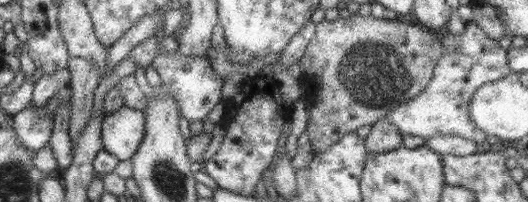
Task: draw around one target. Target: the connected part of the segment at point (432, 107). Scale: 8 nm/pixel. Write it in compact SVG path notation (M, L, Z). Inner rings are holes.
M474 22L465 24L463 32L453 35L444 32L440 35L441 46L443 47L443 54L438 58L437 64L433 69L433 76L425 85L415 98L411 98L405 104L397 106L397 109L389 111L385 118L402 134L412 134L421 138L429 138L430 136L437 136L439 134L449 135L454 134L467 140L472 140L477 144L481 144L485 140L486 134L475 126L471 120L469 110L469 99L473 97L475 91L488 82L493 82L509 75L512 71L509 68L506 57L506 50L503 50L498 43L498 39L491 39L488 35L483 33L483 30Z

